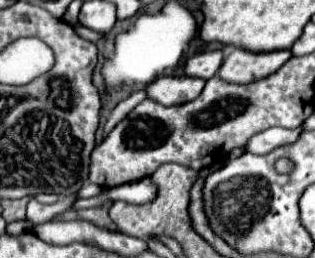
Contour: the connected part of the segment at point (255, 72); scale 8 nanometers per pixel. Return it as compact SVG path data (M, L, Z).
M235 48L225 56L217 76L231 84L249 84L277 72L291 58L289 50L269 52L269 54L251 54L247 50Z

